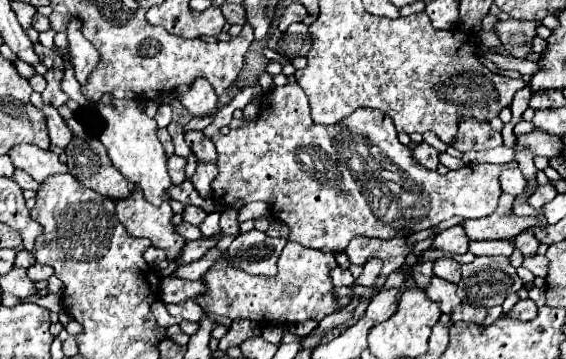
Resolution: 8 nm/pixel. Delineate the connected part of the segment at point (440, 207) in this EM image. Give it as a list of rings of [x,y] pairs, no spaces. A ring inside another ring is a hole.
[[[287,83],[283,87],[273,87],[273,91],[265,93],[263,99],[261,99],[261,111],[259,111],[259,119],[253,121],[253,123],[245,123],[237,129],[231,129],[227,135],[221,135],[221,133],[215,133],[211,137],[211,141],[215,143],[217,147],[217,167],[219,167],[219,175],[211,181],[211,189],[213,189],[213,197],[223,201],[225,207],[231,207],[235,205],[235,201],[241,201],[241,203],[251,203],[251,201],[265,201],[271,205],[271,211],[275,213],[275,217],[285,223],[289,227],[289,239],[291,241],[297,241],[305,247],[311,247],[311,249],[319,249],[323,253],[341,253],[345,251],[345,247],[349,245],[349,241],[353,237],[379,237],[379,239],[391,239],[391,237],[405,237],[405,235],[411,235],[415,231],[423,231],[423,229],[431,229],[435,225],[439,225],[441,221],[445,219],[451,219],[451,217],[463,217],[463,219],[475,219],[475,217],[487,217],[495,211],[497,207],[497,201],[499,201],[499,195],[501,195],[501,187],[499,187],[499,173],[507,167],[517,167],[515,161],[507,163],[507,165],[465,165],[457,171],[449,171],[447,175],[439,175],[437,171],[429,171],[425,169],[423,165],[415,163],[413,155],[411,155],[411,149],[401,145],[399,139],[397,139],[397,131],[395,131],[395,125],[393,125],[393,119],[387,117],[385,113],[377,111],[377,109],[357,109],[355,113],[351,113],[349,117],[345,117],[345,121],[339,121],[337,125],[317,125],[311,121],[311,115],[309,115],[309,103],[307,103],[307,97],[305,93],[299,89],[297,83]]]

